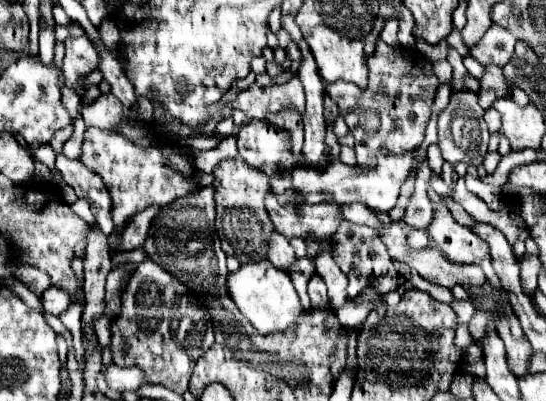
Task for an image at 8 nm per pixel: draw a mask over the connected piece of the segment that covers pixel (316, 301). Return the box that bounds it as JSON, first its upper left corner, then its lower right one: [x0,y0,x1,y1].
[308,275,328,309]

